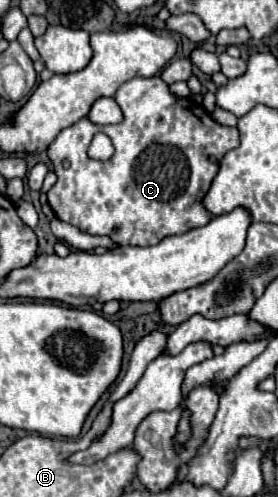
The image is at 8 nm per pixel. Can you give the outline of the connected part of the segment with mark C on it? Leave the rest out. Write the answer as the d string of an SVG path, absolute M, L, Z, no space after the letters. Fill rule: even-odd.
M158 76L132 78L118 88L114 98L124 114L124 120L120 124L94 126L94 122L82 118L62 130L50 144L48 156L58 176L58 182L48 192L48 202L54 214L62 222L68 222L88 234L110 236L120 246L152 246L166 236L184 234L192 228L208 224L212 214L206 210L202 200L220 168L218 162L208 162L208 156L214 154L218 160L222 160L228 150L236 148L240 144L238 128L218 124L200 104L190 98L174 96L168 90L168 84L164 84L164 80ZM98 132L110 136L116 148L114 156L108 162L92 160L88 156L88 146ZM62 160L68 162L66 168L62 166Z

